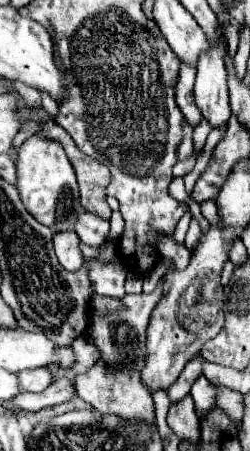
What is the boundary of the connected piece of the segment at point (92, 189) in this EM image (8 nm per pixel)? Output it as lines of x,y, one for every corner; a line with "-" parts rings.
54,121
44,123
44,127
40,127
36,135
58,141
64,147
64,151
66,151
66,155
68,155
68,159
76,171
76,177
78,177
82,207
88,213
94,213
102,219
110,219
112,209
106,203
106,185
110,183
108,167
98,163
96,159
80,153
76,143
72,141
72,137

